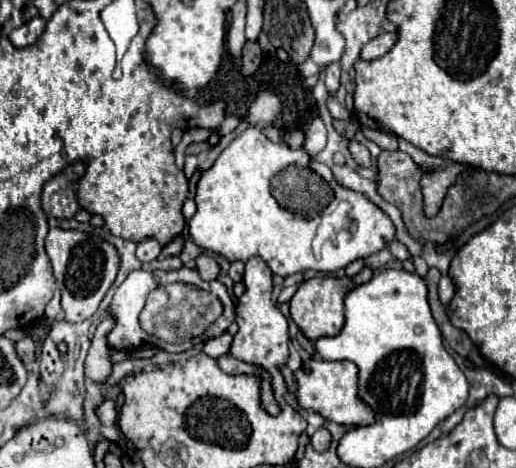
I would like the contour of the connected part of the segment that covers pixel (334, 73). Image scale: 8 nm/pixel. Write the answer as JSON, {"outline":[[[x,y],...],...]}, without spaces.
{"outline":[[[335,62],[335,64],[329,64],[327,68],[325,68],[325,86],[327,86],[327,90],[329,90],[329,94],[337,94],[337,90],[339,90],[339,76],[341,76],[341,68],[339,68],[339,64]]]}

